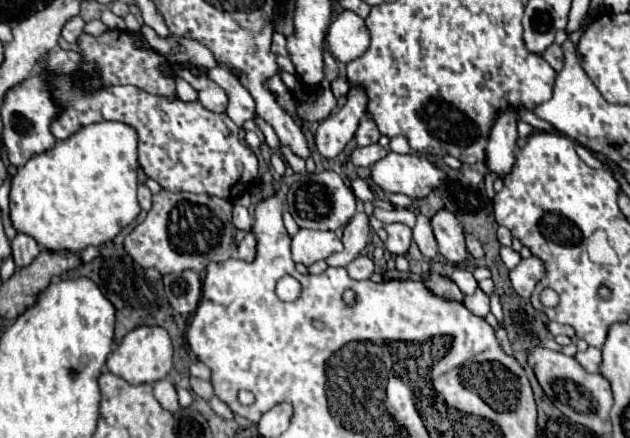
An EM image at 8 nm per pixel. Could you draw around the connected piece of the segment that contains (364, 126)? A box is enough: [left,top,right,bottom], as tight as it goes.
[356,117,380,147]

